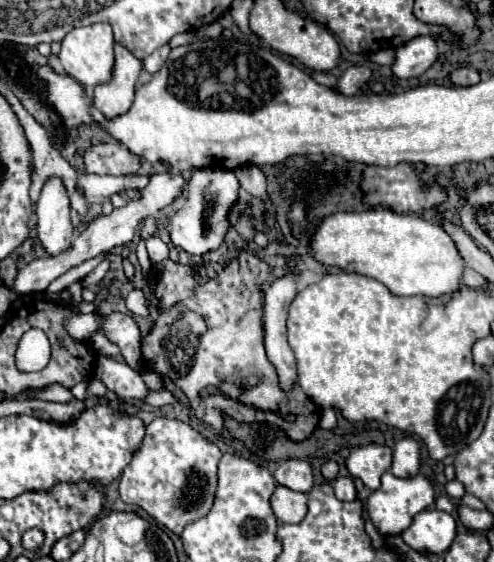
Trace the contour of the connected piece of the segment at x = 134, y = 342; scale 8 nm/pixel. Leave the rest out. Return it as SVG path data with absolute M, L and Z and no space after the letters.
M112 312L108 316L102 314L102 324L98 328L112 344L116 344L122 350L122 356L126 358L128 366L134 370L142 368L140 360L140 330L132 316Z

